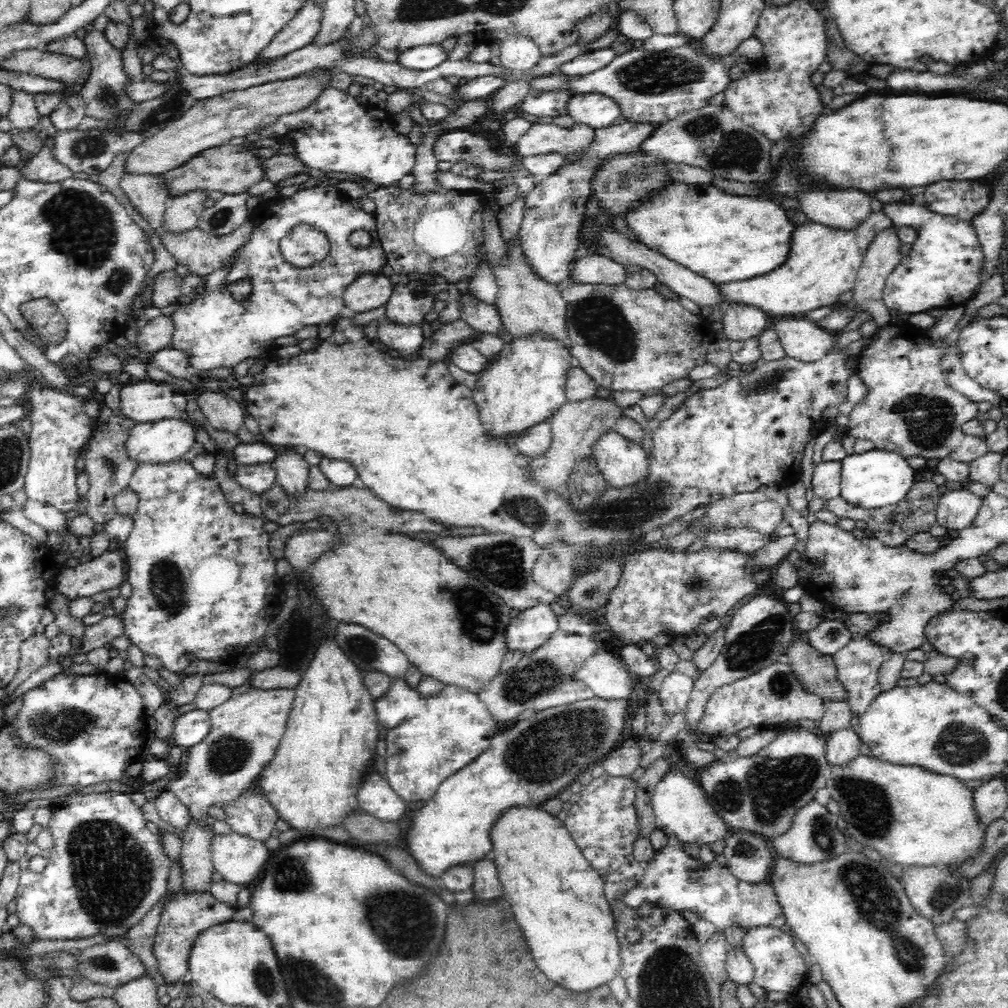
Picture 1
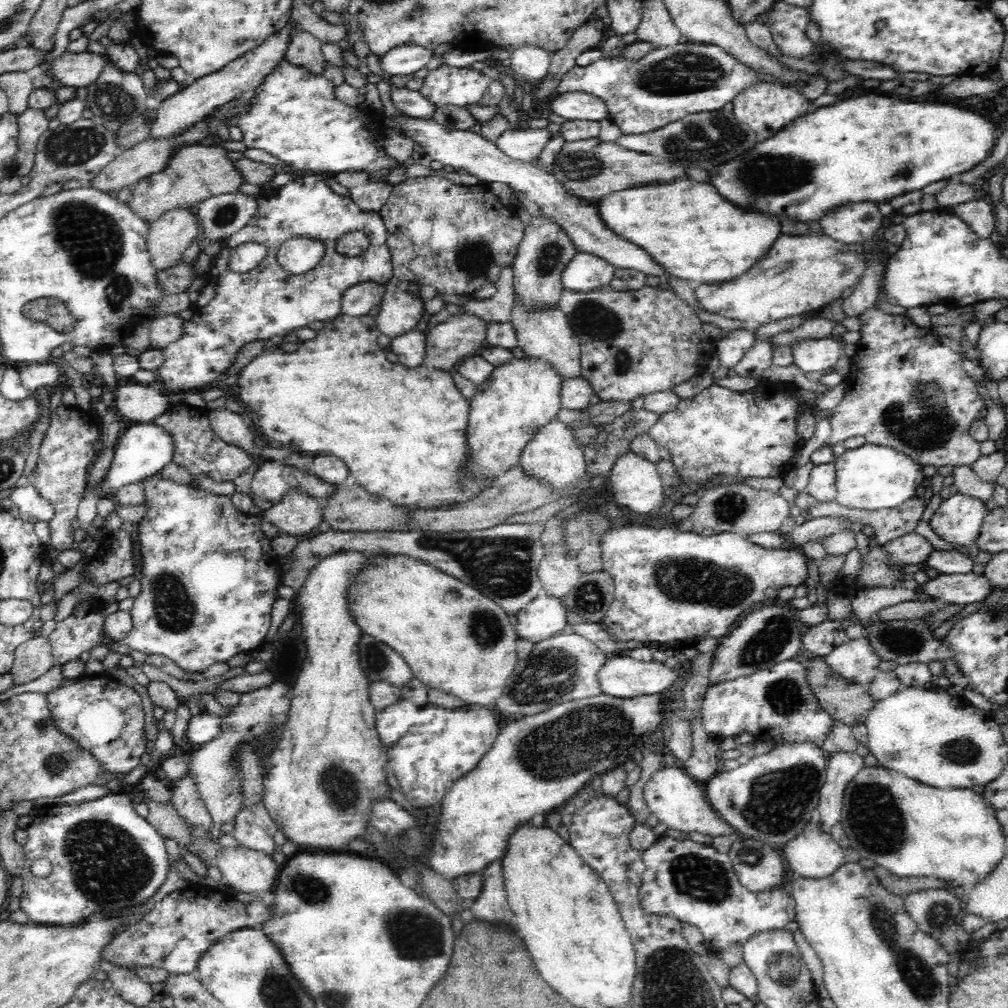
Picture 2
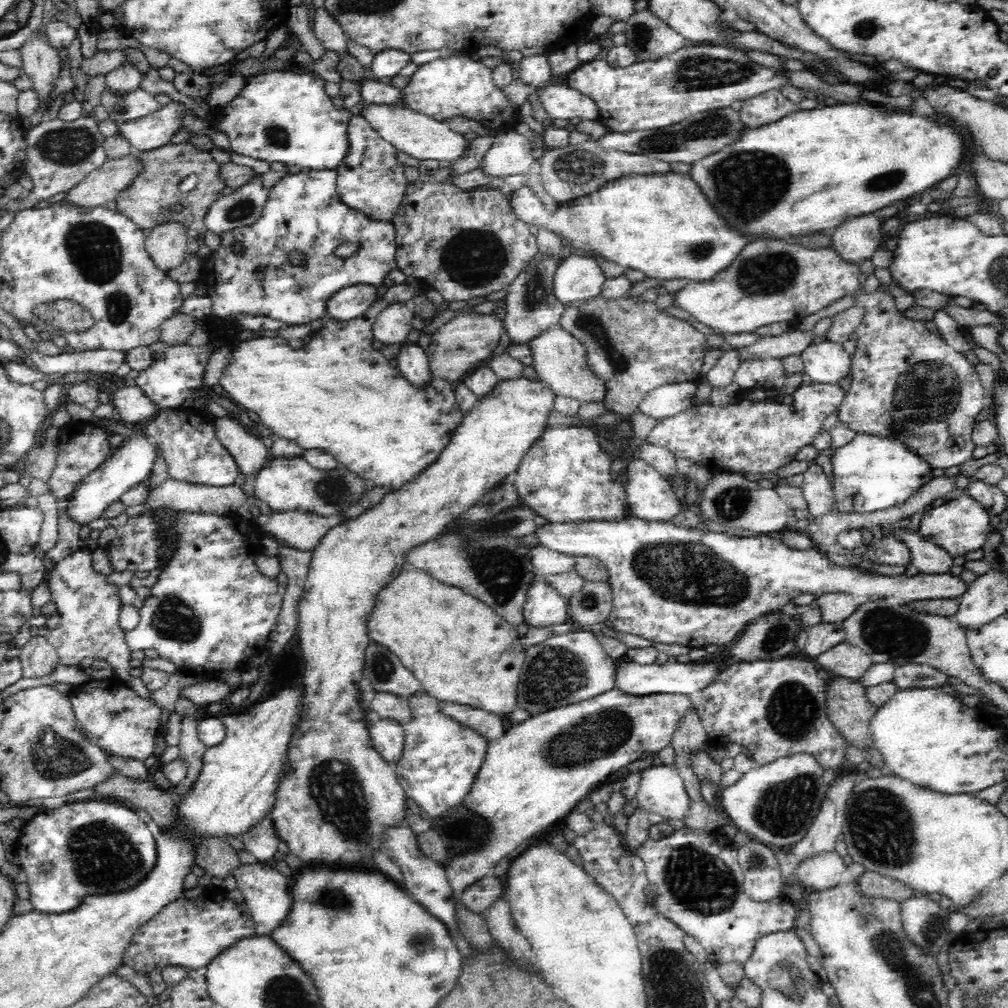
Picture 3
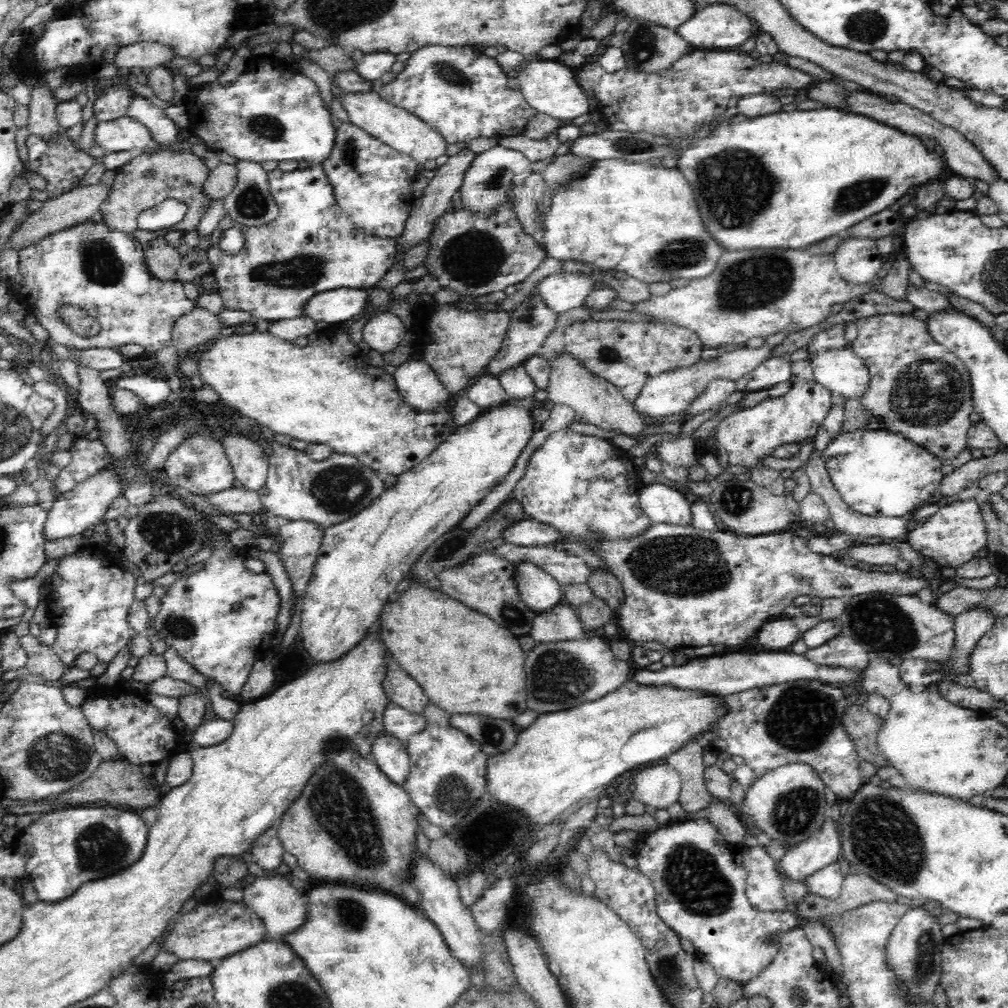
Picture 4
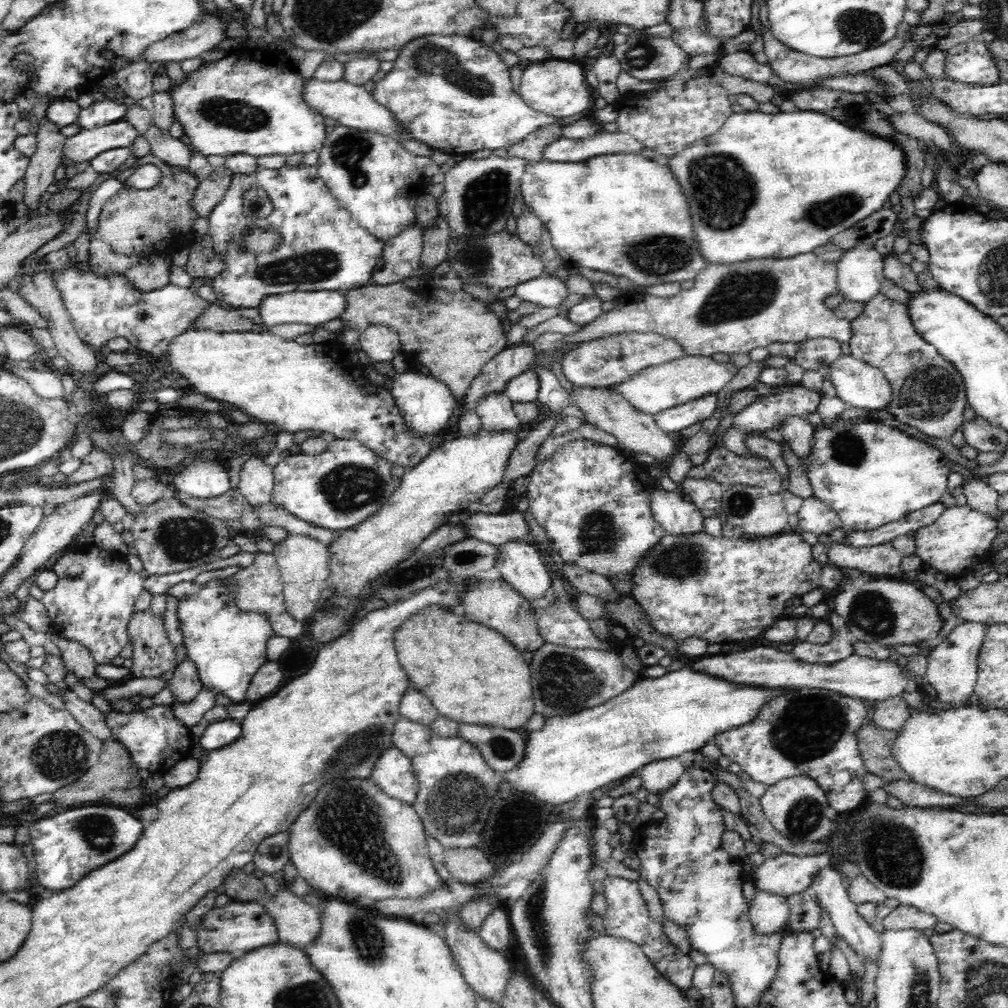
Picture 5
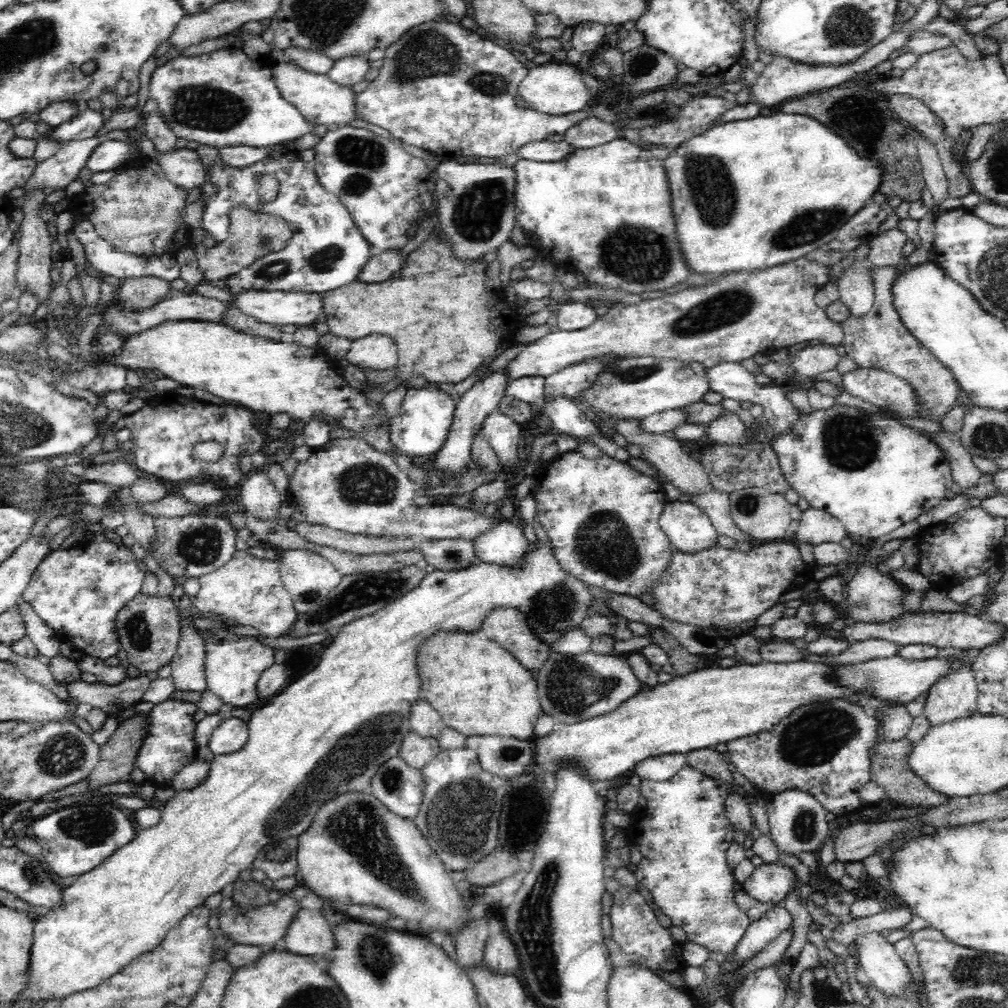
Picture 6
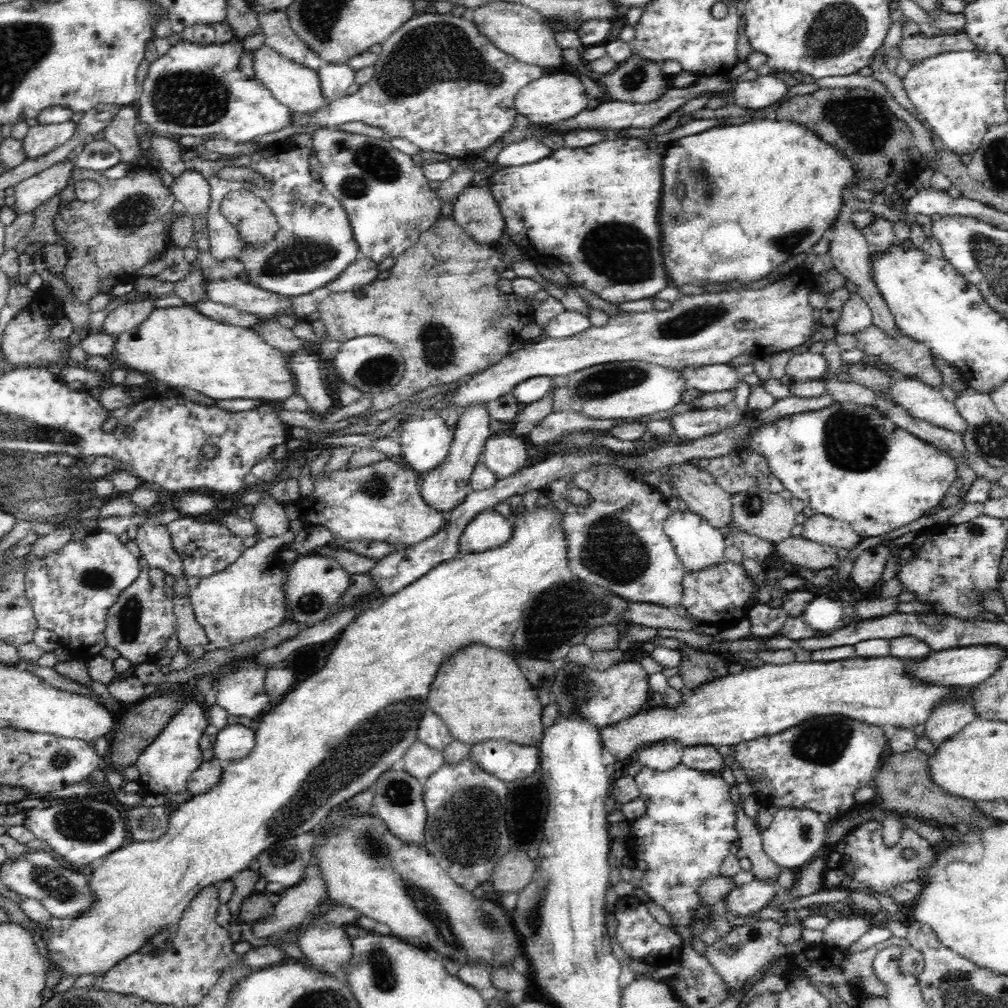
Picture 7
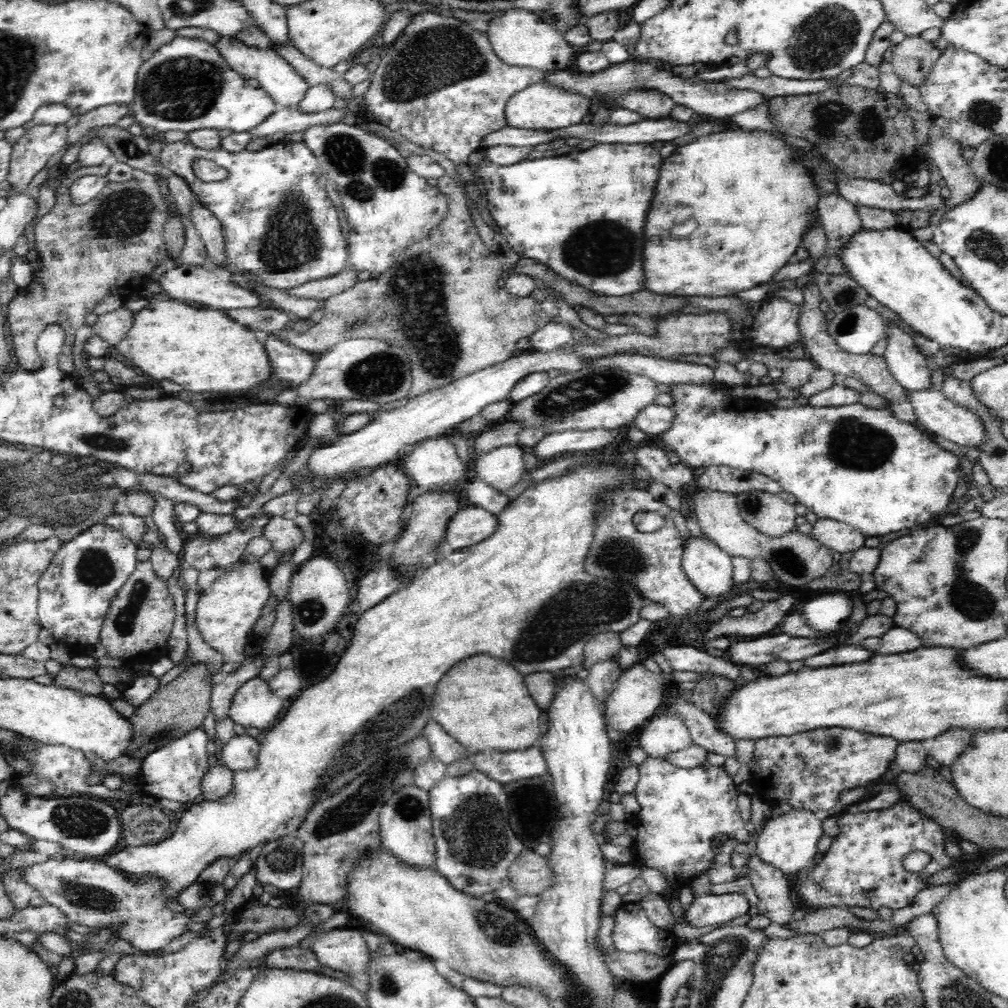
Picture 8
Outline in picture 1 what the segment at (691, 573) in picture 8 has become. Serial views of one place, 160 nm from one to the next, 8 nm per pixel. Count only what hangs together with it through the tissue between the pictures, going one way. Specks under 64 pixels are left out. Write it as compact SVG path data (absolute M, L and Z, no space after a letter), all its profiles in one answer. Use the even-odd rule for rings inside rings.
M614 430L600 434L591 445L591 457L608 486L630 486L645 475L647 463L644 448Z

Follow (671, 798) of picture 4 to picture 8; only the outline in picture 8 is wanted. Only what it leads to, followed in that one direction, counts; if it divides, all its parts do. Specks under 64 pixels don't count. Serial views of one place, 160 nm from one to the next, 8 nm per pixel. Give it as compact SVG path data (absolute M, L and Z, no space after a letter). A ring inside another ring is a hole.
M660 710L645 725L639 746L648 757L663 759L667 754L693 744L688 727L672 711Z

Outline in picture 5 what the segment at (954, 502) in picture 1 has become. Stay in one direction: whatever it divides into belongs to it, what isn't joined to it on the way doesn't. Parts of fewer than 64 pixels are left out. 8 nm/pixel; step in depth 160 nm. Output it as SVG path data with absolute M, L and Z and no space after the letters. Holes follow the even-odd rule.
M969 505L952 506L934 521L934 524L919 528L913 536L916 541L915 554L920 556L921 562L931 566L946 576L957 576L972 572L973 567L982 562L994 560L992 544L998 536L998 523L994 517L974 510Z

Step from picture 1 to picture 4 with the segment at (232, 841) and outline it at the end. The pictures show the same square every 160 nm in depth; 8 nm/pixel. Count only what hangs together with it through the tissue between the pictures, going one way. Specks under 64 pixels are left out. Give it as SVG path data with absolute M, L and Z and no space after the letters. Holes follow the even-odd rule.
M269 874L262 878L256 877L255 882L242 888L243 904L250 906L255 915L263 920L264 936L266 940L280 941L288 932L294 932L303 924L308 915L308 896L302 896L290 880L282 875Z

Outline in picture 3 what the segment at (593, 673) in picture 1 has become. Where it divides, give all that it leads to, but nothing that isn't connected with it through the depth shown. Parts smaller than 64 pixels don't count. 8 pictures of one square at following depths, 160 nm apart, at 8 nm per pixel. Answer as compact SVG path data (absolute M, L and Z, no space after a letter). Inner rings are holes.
M622 659L615 666L613 688L627 695L648 696L657 694L688 695L692 692L700 692L710 684L711 680L724 668L720 664L708 662L704 664L682 664L681 662L666 662L664 664L638 664L630 660Z

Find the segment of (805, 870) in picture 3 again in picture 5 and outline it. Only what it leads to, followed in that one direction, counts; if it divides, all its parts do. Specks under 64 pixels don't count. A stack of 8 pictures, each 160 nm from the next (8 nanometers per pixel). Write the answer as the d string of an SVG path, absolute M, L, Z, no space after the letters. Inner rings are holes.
M822 868L819 874L814 878L811 887L816 891L817 900L820 901L822 909L826 909L831 922L841 936L851 946L856 954L862 954L864 958L872 958L878 964L879 945L882 944L882 935L878 934L875 926L868 923L857 912L857 906L851 902L844 882L843 874L839 868Z

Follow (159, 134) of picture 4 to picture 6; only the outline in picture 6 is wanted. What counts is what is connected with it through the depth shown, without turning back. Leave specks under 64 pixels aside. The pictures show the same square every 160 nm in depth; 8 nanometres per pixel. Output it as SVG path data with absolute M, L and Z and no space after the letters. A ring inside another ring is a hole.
M183 144L173 152L158 153L158 164L167 179L182 188L202 188L206 182L206 169L196 149L188 149Z

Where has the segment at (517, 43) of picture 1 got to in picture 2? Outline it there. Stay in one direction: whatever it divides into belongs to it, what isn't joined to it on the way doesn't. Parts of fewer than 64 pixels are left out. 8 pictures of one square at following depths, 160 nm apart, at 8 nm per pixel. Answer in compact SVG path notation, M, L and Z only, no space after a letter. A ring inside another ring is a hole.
M530 44L512 46L511 67L521 78L540 80L546 78L552 53Z

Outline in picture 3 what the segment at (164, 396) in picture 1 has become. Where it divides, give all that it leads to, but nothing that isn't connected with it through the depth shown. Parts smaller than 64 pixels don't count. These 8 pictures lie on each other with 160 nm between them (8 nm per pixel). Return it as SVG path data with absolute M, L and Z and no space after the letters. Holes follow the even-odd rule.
M126 386L116 390L111 402L115 408L116 418L123 425L153 419L160 412L152 400L136 386Z

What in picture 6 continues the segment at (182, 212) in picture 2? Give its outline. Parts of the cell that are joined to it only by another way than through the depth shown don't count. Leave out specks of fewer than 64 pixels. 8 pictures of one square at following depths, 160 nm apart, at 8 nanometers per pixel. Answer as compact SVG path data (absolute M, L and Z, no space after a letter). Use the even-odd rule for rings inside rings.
M158 276L124 279L125 281L118 286L118 300L124 307L132 309L142 309L148 305L158 304L171 290L169 281Z

